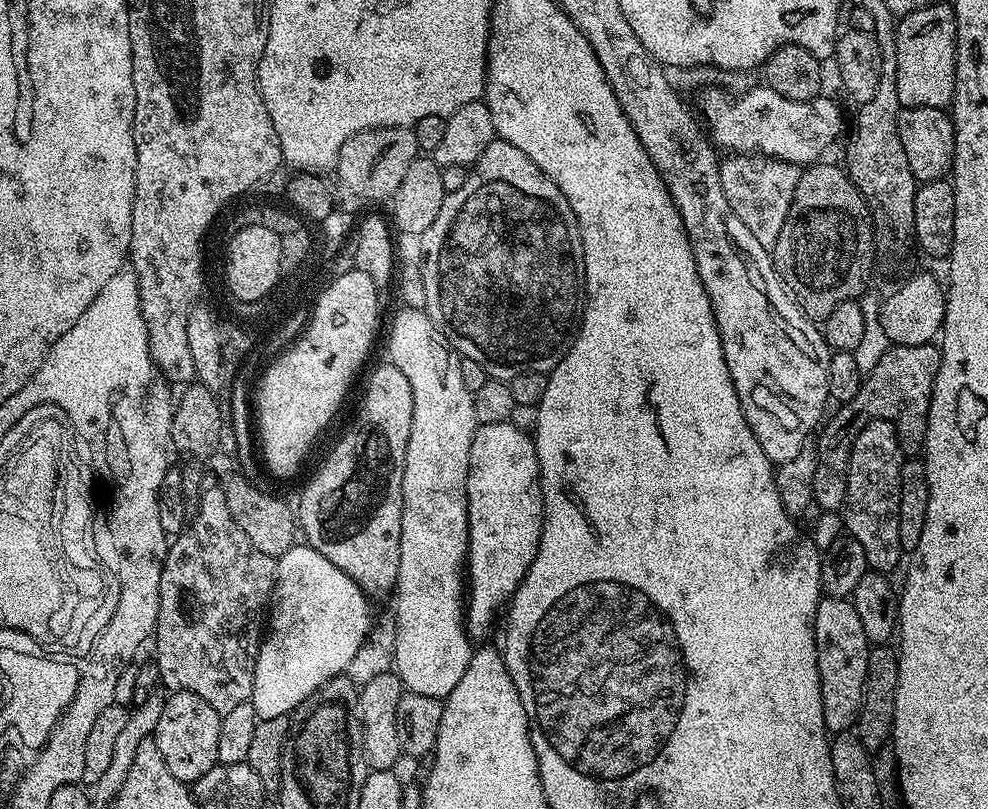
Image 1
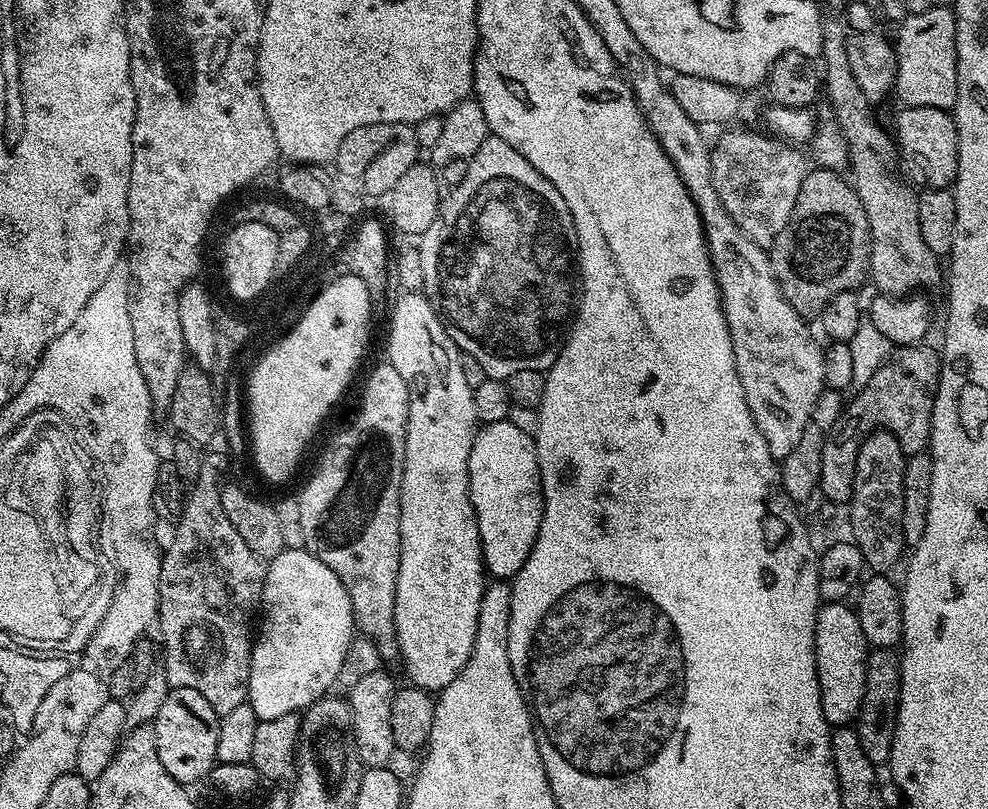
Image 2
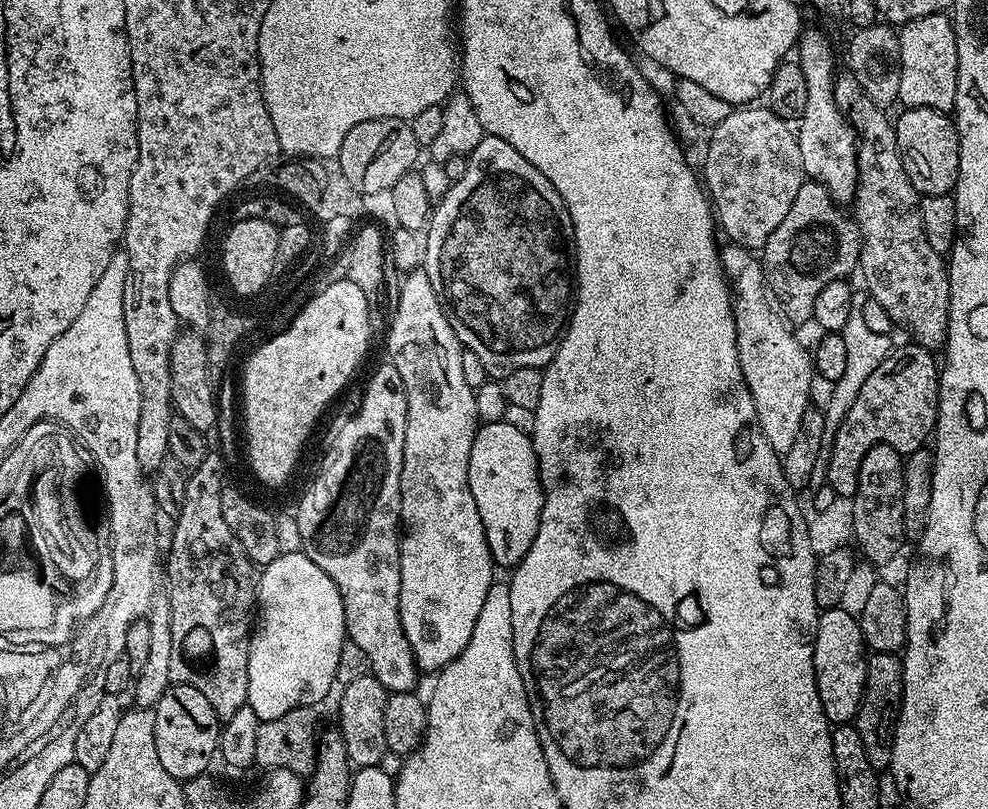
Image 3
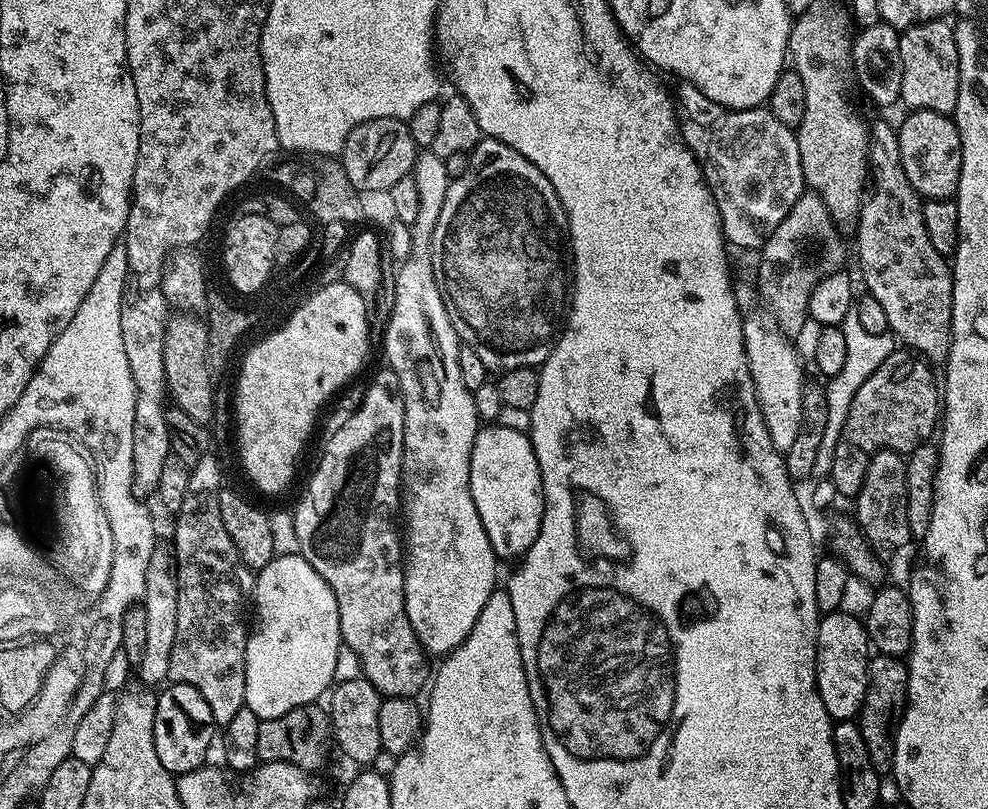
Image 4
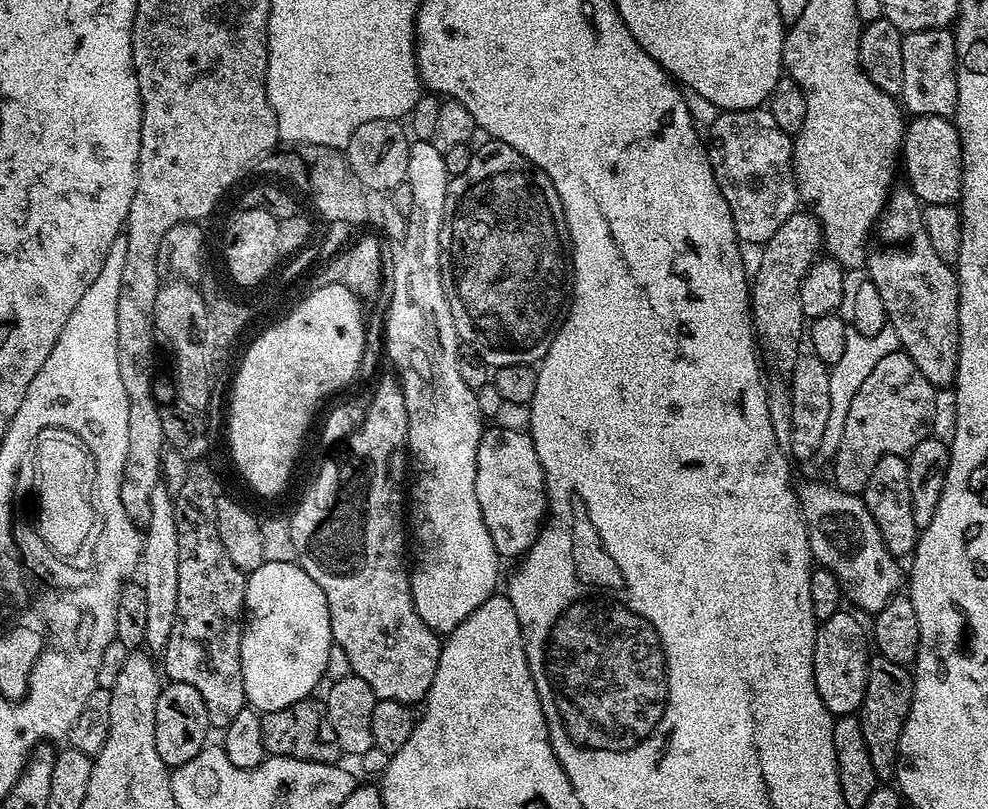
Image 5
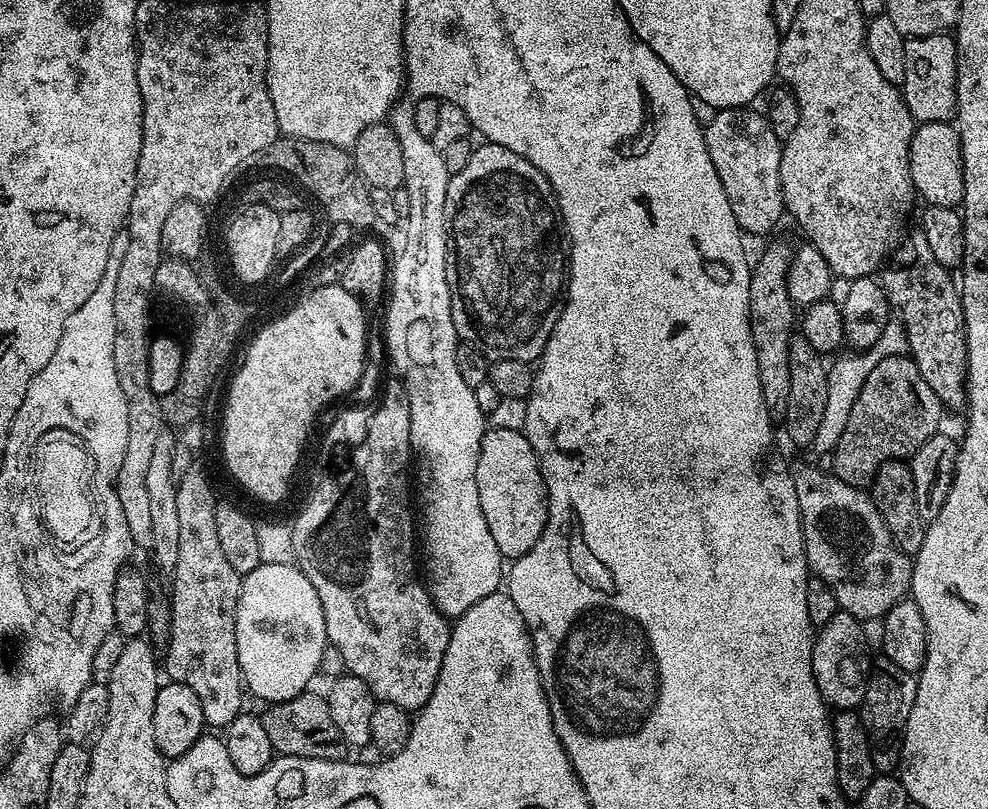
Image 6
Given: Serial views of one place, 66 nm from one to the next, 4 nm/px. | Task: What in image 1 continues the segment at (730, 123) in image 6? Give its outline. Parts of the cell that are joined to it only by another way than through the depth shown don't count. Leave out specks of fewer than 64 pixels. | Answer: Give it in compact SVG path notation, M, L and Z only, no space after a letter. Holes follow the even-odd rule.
M737 153L725 157L720 163L719 176L723 194L730 203L731 212L738 215L762 247L771 249L785 226L786 215L797 189L801 167L785 160Z

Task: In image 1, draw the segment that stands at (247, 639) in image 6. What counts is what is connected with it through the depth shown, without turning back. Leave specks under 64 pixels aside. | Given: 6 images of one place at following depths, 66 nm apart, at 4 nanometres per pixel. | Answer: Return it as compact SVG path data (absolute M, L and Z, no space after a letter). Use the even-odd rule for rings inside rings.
M293 544L286 554L278 557L276 587L270 601L270 627L263 637L254 666L251 701L261 720L288 716L323 684L346 672L350 660L370 636L368 631L372 628L372 608L367 598L365 589L355 584L338 566L334 566L330 558L322 558L322 554L308 544Z

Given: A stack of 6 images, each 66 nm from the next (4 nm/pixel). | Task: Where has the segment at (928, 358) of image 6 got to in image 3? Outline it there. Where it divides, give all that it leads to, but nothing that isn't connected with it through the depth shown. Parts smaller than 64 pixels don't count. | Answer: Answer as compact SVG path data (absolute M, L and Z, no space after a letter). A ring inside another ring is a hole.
M851 74L837 75L832 82L832 93L840 113L846 117L852 129L856 131L856 157L858 158L858 178L856 179L856 199L854 201L854 219L860 227L860 263L859 275L864 275L864 284L868 287L867 295L886 314L890 314L893 325L909 328L917 345L929 350L943 349L948 342L948 311L950 310L950 282L948 281L948 265L945 257L930 246L926 238L926 230L922 230L922 214L920 213L920 193L914 190L906 170L902 166L902 158L898 150L895 123L890 119L883 107L870 98L866 98L866 90L858 86L858 78Z

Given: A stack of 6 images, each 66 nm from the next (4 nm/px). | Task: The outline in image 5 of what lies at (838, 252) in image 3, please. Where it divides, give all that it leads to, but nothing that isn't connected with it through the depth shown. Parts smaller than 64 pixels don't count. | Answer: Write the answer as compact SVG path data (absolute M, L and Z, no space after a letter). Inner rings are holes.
M808 210L790 214L782 226L759 249L760 265L750 280L752 327L759 343L768 351L776 372L791 373L796 357L801 355L800 340L806 336L806 317L800 301L800 287L809 266L821 259L824 235L820 223Z

